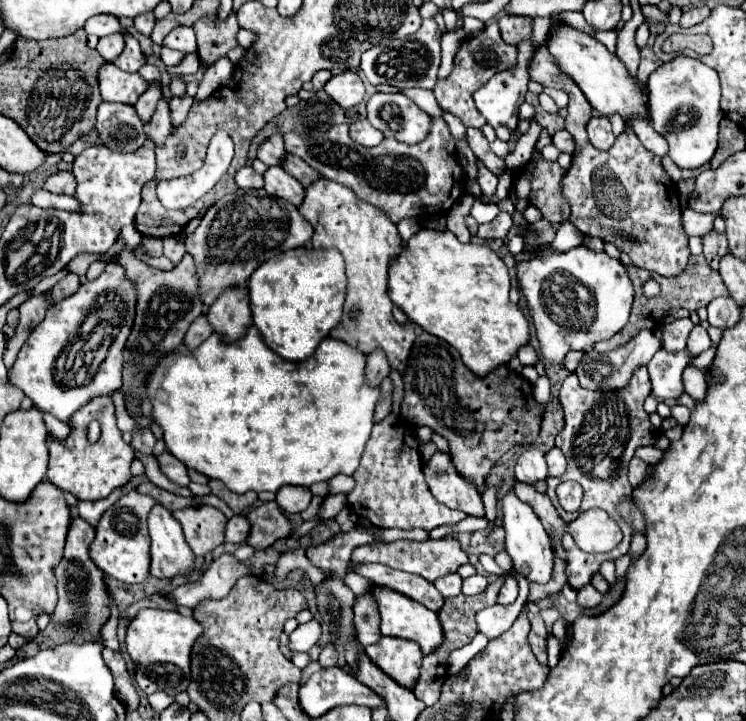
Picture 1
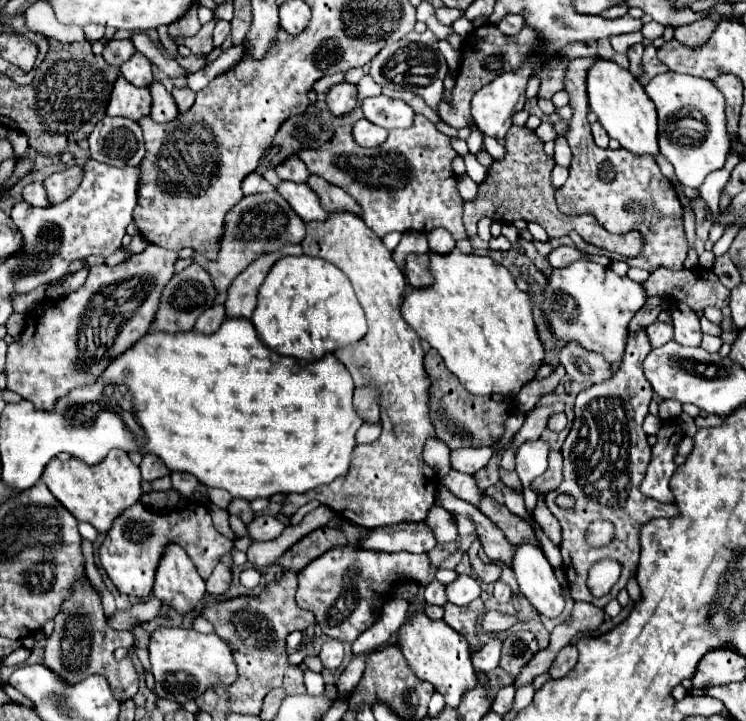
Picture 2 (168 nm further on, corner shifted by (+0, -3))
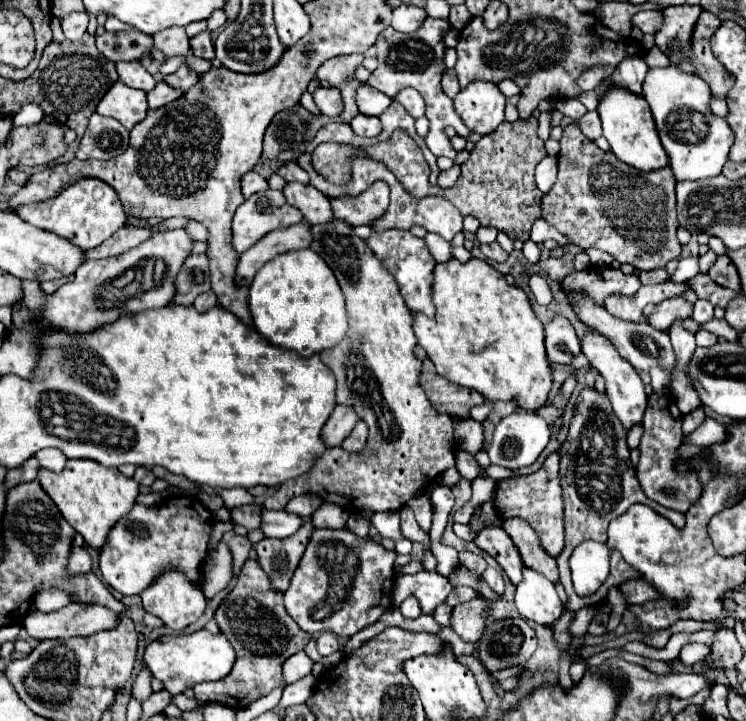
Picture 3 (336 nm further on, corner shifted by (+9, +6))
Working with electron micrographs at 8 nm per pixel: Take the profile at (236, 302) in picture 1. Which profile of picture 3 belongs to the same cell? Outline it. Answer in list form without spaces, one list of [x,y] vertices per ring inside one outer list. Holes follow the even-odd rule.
[[[299,222],[267,234],[263,240],[259,240],[255,246],[251,246],[247,252],[241,254],[237,264],[237,284],[249,286],[253,282],[253,276],[263,264],[267,264],[279,254],[309,248],[311,242],[313,242],[313,236],[311,236],[309,222]]]

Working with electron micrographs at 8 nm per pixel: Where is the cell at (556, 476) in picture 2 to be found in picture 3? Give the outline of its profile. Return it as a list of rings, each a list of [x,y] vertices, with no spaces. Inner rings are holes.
[[[557,452],[549,454],[541,470],[529,476],[519,476],[519,478],[497,482],[493,506],[501,520],[515,518],[515,516],[525,520],[539,534],[543,550],[549,556],[557,558],[565,546],[563,542],[563,498],[561,498],[561,484],[559,484],[559,454]]]

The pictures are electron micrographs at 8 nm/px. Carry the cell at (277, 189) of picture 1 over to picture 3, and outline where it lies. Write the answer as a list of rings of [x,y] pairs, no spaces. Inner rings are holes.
[[[289,182],[283,188],[283,194],[291,206],[295,206],[303,212],[303,218],[309,224],[327,224],[333,220],[333,210],[331,210],[329,198],[319,194],[311,184]]]

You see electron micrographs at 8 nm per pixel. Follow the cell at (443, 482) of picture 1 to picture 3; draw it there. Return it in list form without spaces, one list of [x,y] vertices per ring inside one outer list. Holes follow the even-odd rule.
[[[485,528],[475,538],[475,544],[499,562],[499,566],[505,570],[505,574],[509,576],[513,586],[517,586],[523,580],[525,564],[521,560],[517,546],[509,538],[509,534],[505,534],[503,528]]]

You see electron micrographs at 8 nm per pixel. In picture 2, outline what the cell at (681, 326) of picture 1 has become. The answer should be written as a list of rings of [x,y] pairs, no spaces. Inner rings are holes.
[[[672,307],[672,319],[674,319],[674,341],[678,345],[690,345],[698,347],[702,339],[700,321],[698,315],[690,307]]]

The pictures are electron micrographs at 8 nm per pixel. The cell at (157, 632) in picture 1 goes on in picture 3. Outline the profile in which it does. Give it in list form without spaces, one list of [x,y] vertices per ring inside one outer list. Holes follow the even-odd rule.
[[[199,630],[193,634],[175,634],[151,642],[145,648],[145,664],[157,680],[165,684],[165,690],[171,694],[181,694],[185,688],[191,688],[205,680],[225,678],[235,662],[235,650],[223,634],[211,634],[209,630]]]

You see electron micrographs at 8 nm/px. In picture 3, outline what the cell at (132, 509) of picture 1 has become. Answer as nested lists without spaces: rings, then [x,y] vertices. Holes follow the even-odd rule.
[[[183,496],[175,502],[157,504],[153,508],[135,504],[131,514],[121,518],[115,528],[111,528],[107,546],[103,546],[99,554],[105,584],[123,596],[141,594],[167,568],[177,568],[189,582],[199,584],[199,570],[207,556],[207,540],[211,534],[211,516],[211,510],[205,504],[201,508],[199,498],[195,496]]]

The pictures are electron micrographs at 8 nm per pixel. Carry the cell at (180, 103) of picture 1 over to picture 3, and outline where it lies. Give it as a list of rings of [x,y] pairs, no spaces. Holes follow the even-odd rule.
[[[183,64],[175,74],[171,74],[171,76],[165,76],[165,82],[167,84],[171,84],[171,86],[175,86],[175,88],[181,88],[181,90],[189,90],[193,84],[197,84],[199,82],[199,72],[195,72],[195,70],[191,70],[187,64]]]

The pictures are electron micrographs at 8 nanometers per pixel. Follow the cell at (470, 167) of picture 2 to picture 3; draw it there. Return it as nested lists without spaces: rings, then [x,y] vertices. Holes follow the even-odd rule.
[[[427,18],[419,30],[409,32],[409,34],[401,34],[389,26],[387,30],[383,30],[383,34],[379,34],[379,38],[375,42],[379,68],[369,76],[367,84],[387,96],[395,96],[399,92],[399,88],[407,88],[407,86],[415,88],[423,96],[425,108],[427,108],[427,112],[425,112],[425,116],[429,120],[429,134],[425,136],[427,148],[435,156],[447,156],[447,158],[455,160],[457,152],[453,150],[443,128],[453,126],[457,130],[457,134],[463,138],[469,138],[471,132],[467,130],[467,126],[463,126],[463,122],[459,122],[459,114],[455,114],[455,108],[451,106],[451,98],[445,96],[445,92],[441,90],[441,76],[445,72],[443,38],[449,30],[451,30],[449,20],[435,20],[435,18]]]

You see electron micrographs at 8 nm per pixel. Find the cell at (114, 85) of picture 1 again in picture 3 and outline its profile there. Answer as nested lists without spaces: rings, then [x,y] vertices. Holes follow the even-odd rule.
[[[115,82],[115,86],[111,86],[111,90],[101,98],[97,106],[101,116],[119,120],[123,126],[127,126],[127,130],[139,124],[147,116],[147,110],[145,92],[129,88],[123,82]]]

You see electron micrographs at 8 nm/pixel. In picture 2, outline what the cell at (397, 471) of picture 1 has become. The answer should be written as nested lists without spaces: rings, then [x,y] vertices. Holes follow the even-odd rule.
[[[336,211],[330,213],[324,221],[310,221],[306,223],[308,231],[302,241],[302,249],[314,251],[314,255],[334,263],[340,267],[340,271],[346,273],[346,277],[352,281],[356,297],[360,305],[366,311],[368,319],[368,333],[348,347],[336,349],[334,355],[348,367],[350,375],[354,377],[356,387],[360,385],[376,385],[380,389],[380,421],[382,421],[382,435],[366,445],[356,447],[356,455],[352,459],[352,471],[348,471],[346,477],[336,479],[328,487],[316,487],[312,491],[300,493],[300,495],[288,495],[286,505],[280,509],[284,515],[294,515],[296,509],[312,499],[320,501],[322,505],[328,505],[334,509],[340,517],[364,527],[364,529],[376,529],[382,525],[394,525],[394,523],[426,523],[430,509],[434,507],[434,487],[436,487],[436,473],[430,469],[422,459],[422,447],[424,441],[430,437],[436,437],[432,431],[432,423],[428,419],[428,375],[424,371],[422,359],[424,351],[420,345],[420,337],[416,331],[402,319],[400,315],[400,303],[404,295],[404,275],[398,269],[398,265],[392,259],[392,253],[384,247],[382,239],[356,215],[350,211]]]

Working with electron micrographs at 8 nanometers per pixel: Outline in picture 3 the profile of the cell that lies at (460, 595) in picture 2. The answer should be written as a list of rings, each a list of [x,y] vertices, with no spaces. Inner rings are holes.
[[[417,572],[413,576],[399,576],[393,586],[393,602],[401,604],[405,598],[415,596],[419,600],[423,614],[433,614],[439,604],[443,604],[453,586],[445,576],[437,572]]]

